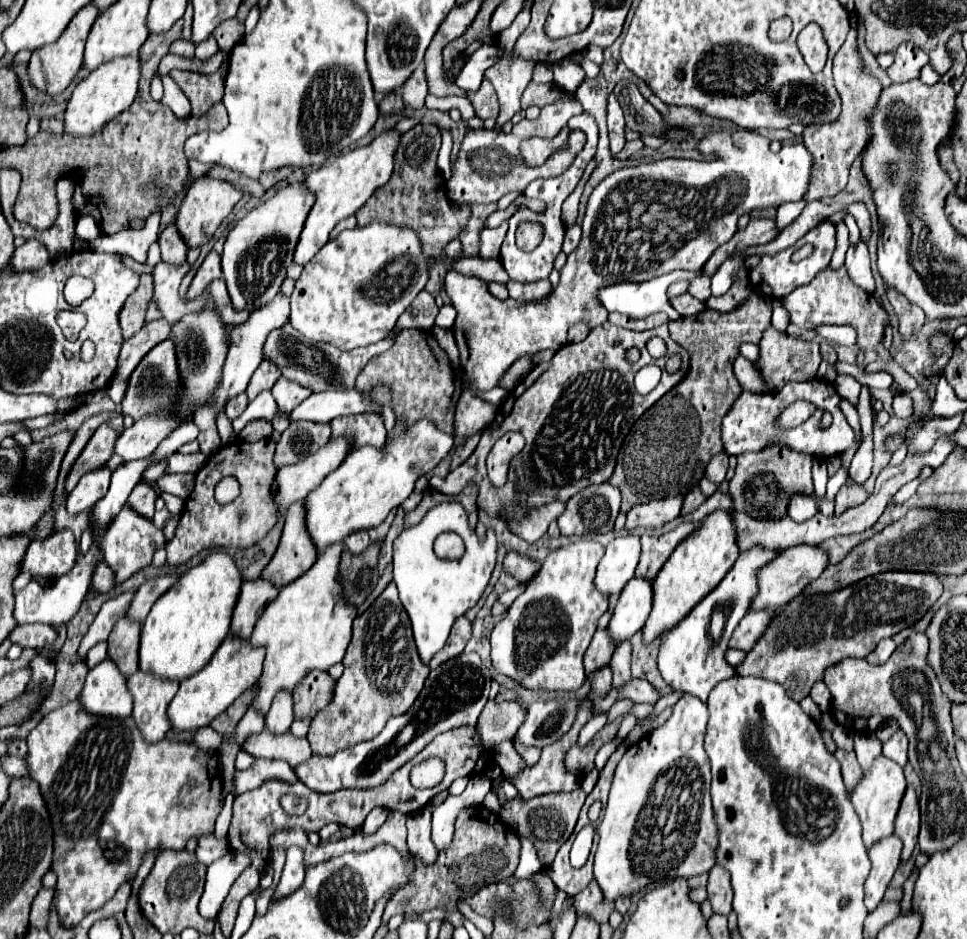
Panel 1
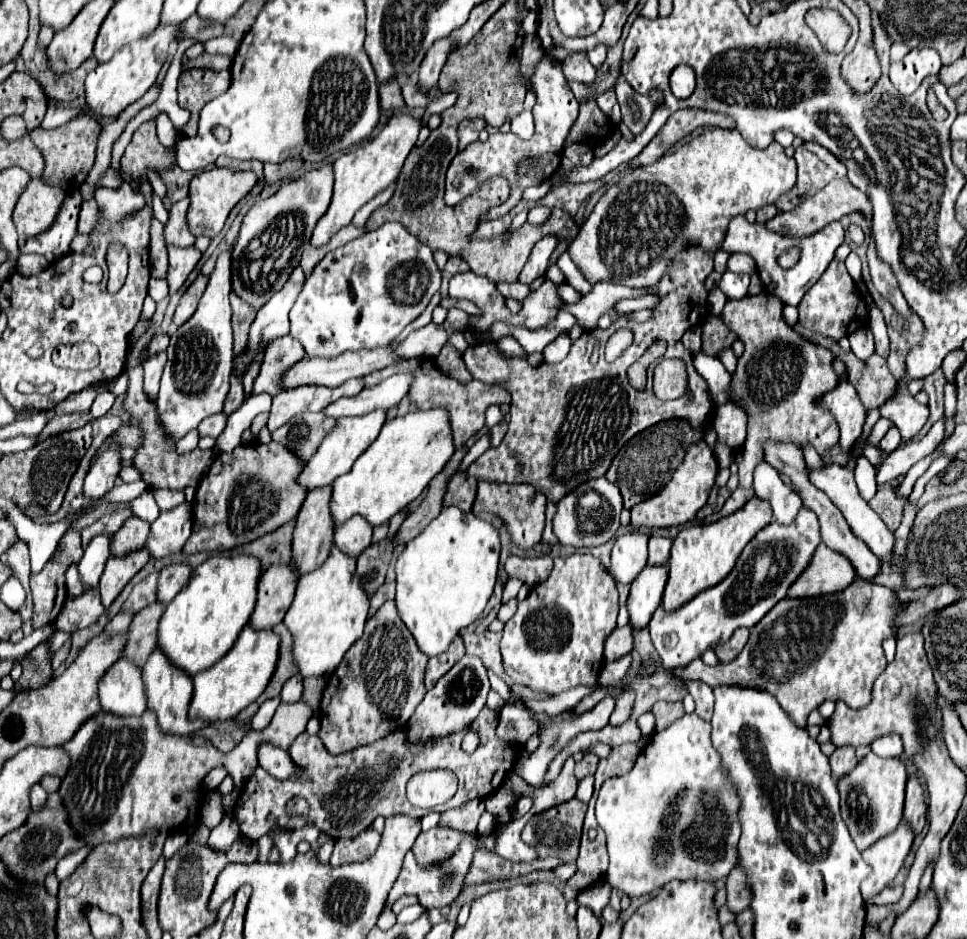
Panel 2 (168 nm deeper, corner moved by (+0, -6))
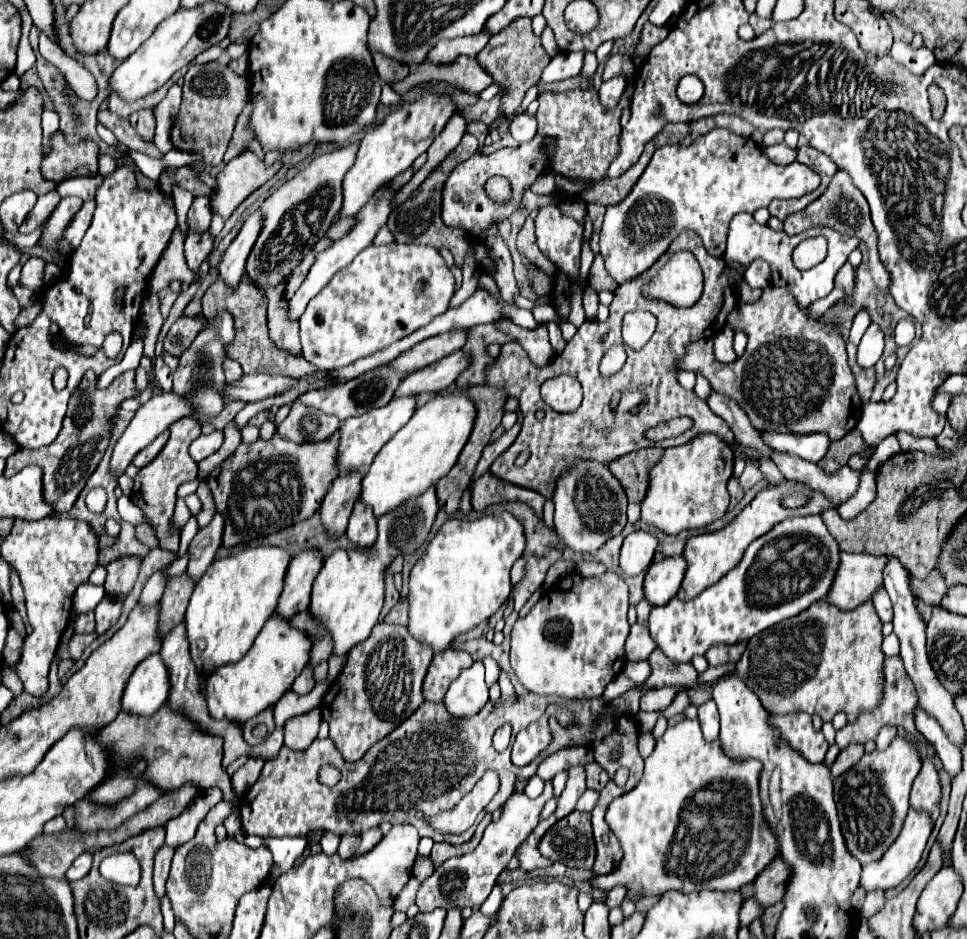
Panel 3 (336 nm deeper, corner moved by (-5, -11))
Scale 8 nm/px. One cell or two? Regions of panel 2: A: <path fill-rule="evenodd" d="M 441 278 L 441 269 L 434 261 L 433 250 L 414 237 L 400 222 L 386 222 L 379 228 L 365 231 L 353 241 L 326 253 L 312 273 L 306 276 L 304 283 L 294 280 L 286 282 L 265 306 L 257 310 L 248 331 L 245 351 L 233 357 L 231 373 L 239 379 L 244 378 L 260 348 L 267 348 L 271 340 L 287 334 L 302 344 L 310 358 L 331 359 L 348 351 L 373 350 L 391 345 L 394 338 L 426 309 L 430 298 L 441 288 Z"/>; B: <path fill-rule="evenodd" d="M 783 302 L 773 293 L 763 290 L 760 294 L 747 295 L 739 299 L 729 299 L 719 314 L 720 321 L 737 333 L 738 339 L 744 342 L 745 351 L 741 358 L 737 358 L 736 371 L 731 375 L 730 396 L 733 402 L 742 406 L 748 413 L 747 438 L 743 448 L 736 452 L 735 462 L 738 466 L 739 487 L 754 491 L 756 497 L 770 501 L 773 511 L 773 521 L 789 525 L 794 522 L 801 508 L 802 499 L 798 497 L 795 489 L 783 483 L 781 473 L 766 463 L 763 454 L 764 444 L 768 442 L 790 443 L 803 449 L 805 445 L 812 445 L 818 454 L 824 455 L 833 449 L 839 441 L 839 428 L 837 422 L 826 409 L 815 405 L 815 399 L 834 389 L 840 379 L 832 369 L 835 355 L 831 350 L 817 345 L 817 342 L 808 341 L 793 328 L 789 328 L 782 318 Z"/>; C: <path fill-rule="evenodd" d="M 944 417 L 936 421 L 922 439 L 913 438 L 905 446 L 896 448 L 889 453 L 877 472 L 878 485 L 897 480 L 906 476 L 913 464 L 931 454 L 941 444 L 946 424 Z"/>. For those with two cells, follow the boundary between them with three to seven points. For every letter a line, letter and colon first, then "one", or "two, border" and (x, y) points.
A: two, border (303, 283), (294, 303), (288, 310), (289, 333)
B: two, border (764, 461), (753, 470), (752, 489)
C: one

